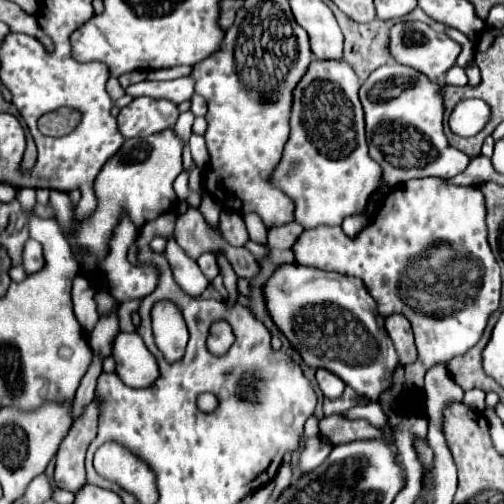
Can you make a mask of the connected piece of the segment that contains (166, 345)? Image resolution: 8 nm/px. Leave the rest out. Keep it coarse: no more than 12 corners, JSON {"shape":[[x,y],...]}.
{"shape":[[154,303],[150,317],[156,347],[178,361],[188,343],[182,309]]}

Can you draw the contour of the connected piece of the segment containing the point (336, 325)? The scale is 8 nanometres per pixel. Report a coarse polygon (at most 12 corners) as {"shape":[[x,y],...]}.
{"shape":[[282,263],[262,287],[308,367],[378,401],[400,361],[358,277]]}

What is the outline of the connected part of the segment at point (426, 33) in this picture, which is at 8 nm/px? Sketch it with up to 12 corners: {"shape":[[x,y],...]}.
{"shape":[[420,21],[390,27],[390,55],[440,79],[462,47]]}

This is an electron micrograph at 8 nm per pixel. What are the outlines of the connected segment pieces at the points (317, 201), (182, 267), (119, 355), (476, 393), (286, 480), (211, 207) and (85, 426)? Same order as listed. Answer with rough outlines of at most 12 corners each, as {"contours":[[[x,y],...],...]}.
{"contours":[[[346,59],[292,91],[270,183],[304,229],[340,225],[382,185]],[[168,239],[164,251],[174,281],[198,297],[210,285],[196,261]],[[138,333],[112,341],[116,375],[128,387],[158,377],[156,359]],[[470,389],[464,393],[462,403],[470,409],[482,409],[484,391]],[[283,462],[274,478],[271,499],[291,484],[292,468]],[[204,191],[200,211],[204,219],[218,227],[222,205]],[[98,407],[70,427],[58,447],[54,485],[76,491],[86,483],[84,455],[96,437]]]}

